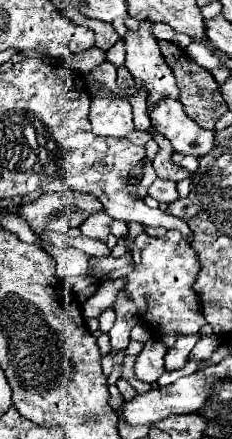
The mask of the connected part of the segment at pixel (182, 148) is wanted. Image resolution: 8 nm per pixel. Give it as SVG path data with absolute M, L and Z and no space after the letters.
M162 101L158 109L150 113L152 125L162 133L180 155L204 157L214 147L214 133L200 129L186 113L180 101Z

